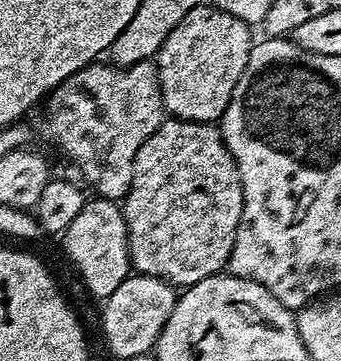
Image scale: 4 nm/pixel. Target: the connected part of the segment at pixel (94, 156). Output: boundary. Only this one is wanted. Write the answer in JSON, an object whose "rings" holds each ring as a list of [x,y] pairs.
{"rings":[[[153,60],[126,68],[101,63],[88,64],[83,70],[71,74],[71,78],[49,93],[44,107],[49,115],[49,128],[58,146],[81,171],[80,179],[86,185],[89,183],[100,199],[121,202],[131,186],[139,146],[159,130],[167,113],[159,70]]]}

